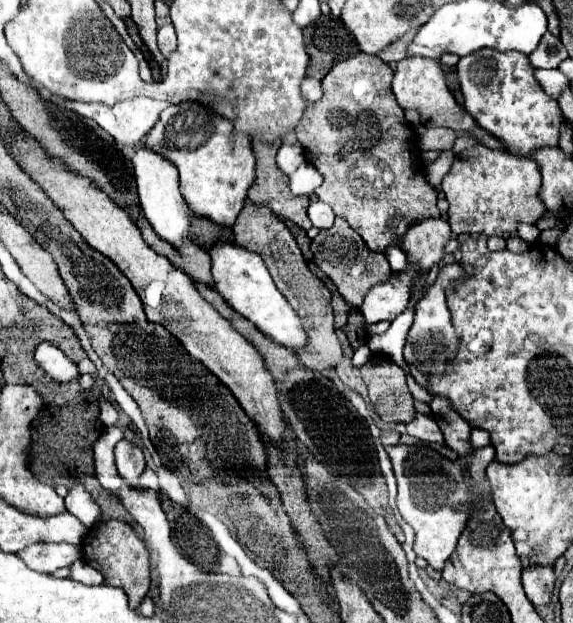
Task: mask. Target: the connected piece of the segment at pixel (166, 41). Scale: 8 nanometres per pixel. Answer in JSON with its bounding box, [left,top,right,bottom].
[157,23,177,59]

